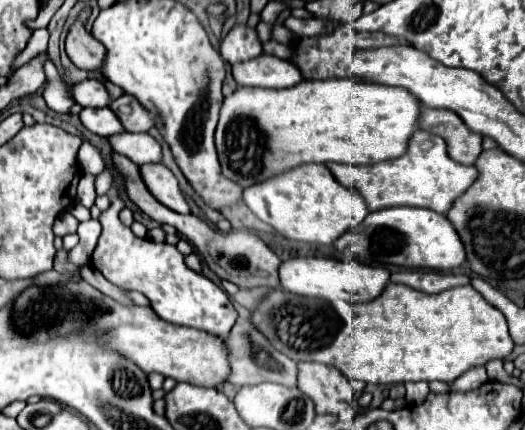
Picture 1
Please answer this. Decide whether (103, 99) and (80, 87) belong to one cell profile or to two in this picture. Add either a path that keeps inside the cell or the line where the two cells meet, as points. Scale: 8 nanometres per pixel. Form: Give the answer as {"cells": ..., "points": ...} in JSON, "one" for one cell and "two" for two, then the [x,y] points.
{"cells":"one","points":[[91,93]]}

